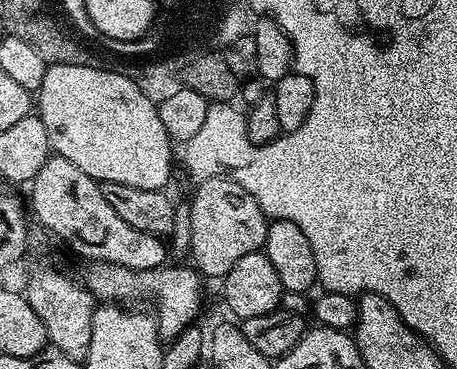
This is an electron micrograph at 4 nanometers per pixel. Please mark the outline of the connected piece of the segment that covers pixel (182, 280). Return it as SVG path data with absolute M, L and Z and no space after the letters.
M108 262L88 265L85 285L96 299L107 304L139 304L142 298L155 301L154 313L159 323L160 339L176 338L186 326L192 325L199 314L200 275L190 265L171 266L164 264L157 270L134 270L121 268Z

